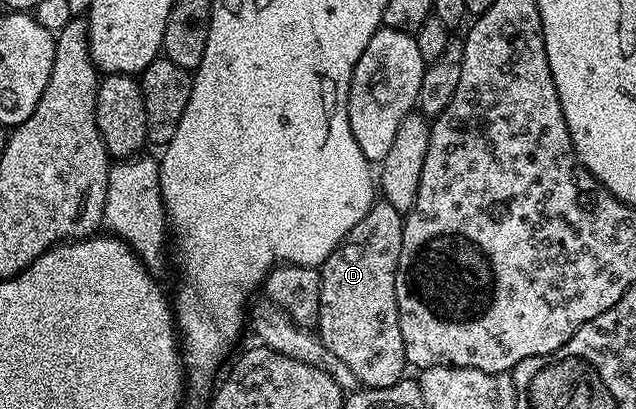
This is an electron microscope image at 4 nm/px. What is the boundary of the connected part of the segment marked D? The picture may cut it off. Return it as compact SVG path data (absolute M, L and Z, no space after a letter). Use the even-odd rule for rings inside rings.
M387 203L373 204L371 211L344 237L344 243L337 247L319 266L320 271L320 306L315 328L318 330L320 342L350 371L354 371L357 382L369 390L380 391L396 385L406 370L404 344L400 330L398 315L398 299L396 298L396 272L398 271L398 255L402 255L402 231L404 217Z

